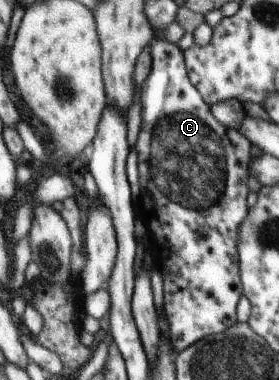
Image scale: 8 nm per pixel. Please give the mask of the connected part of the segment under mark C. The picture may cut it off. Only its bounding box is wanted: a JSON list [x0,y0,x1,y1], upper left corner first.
[134,39,251,353]

